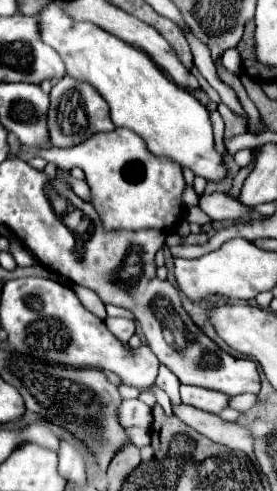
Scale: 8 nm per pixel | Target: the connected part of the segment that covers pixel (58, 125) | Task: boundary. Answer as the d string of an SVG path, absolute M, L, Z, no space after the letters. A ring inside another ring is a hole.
M65 75L57 81L57 85L49 93L51 103L47 111L47 129L49 129L49 143L51 147L75 147L95 133L113 131L115 125L109 119L109 107L105 99L89 85L79 79Z

